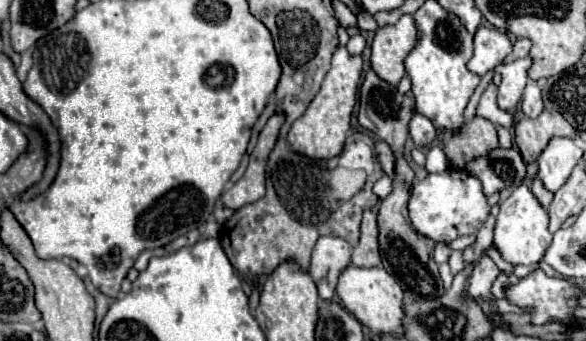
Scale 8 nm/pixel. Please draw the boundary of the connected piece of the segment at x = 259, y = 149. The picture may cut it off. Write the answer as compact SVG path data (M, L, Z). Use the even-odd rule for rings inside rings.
M276 113L268 119L264 129L260 131L260 137L258 137L254 151L250 153L250 163L246 167L246 173L242 175L240 181L236 181L232 187L228 187L220 197L226 207L240 209L248 203L258 201L264 195L264 191L266 191L266 187L264 187L266 161L268 161L268 155L272 153L272 149L278 141L278 133L280 133L282 123L284 123L282 113Z

